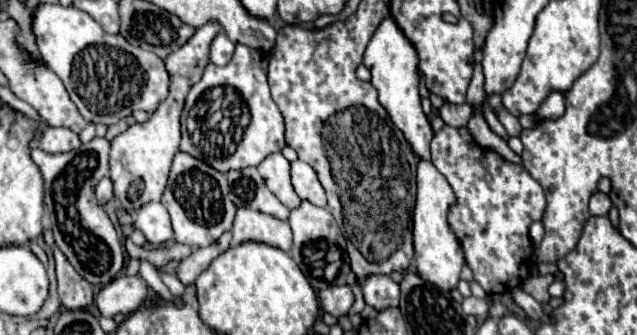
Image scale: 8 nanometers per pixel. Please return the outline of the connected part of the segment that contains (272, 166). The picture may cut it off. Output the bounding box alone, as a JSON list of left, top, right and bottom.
[259,153,301,209]

